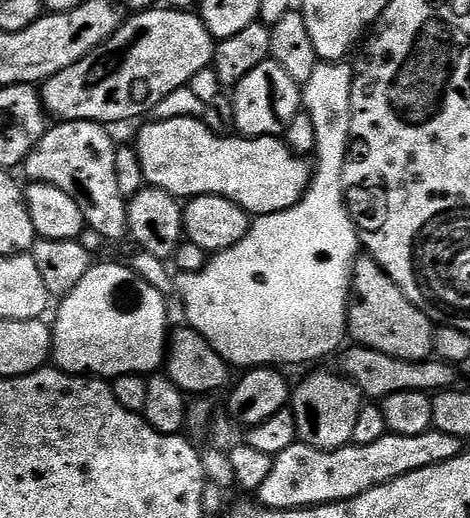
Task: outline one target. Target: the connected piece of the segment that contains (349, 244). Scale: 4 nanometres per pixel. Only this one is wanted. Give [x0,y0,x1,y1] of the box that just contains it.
[179,61,359,369]

